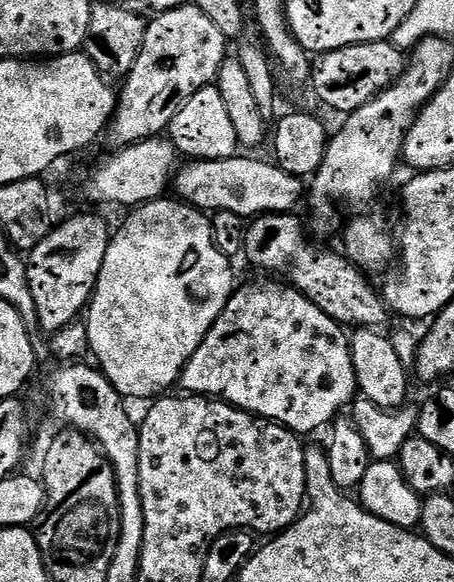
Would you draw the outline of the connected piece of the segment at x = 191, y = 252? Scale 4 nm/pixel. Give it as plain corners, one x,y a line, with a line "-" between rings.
165,197
146,203
131,212
120,228
109,238
106,257
98,273
96,290
86,308
88,345
99,370
125,400
155,400
167,387
176,387
180,372
202,345
206,333
218,321
231,297
232,263
223,255
212,236
212,225
205,212
189,207
183,201

